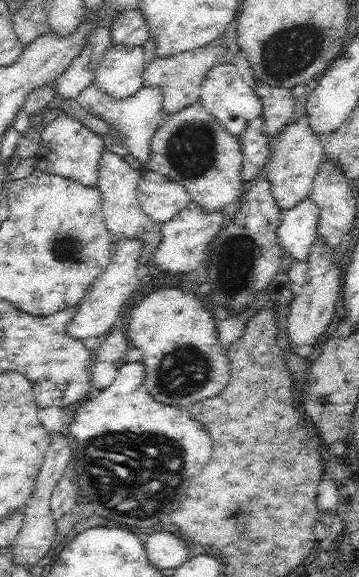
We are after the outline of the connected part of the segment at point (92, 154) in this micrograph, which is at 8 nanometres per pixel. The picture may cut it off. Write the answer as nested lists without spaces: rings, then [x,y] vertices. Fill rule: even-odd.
[[[61,110],[41,132],[40,148],[35,155],[35,165],[48,173],[61,174],[79,182],[96,185],[98,160],[104,146],[104,137],[93,133],[80,118]]]

